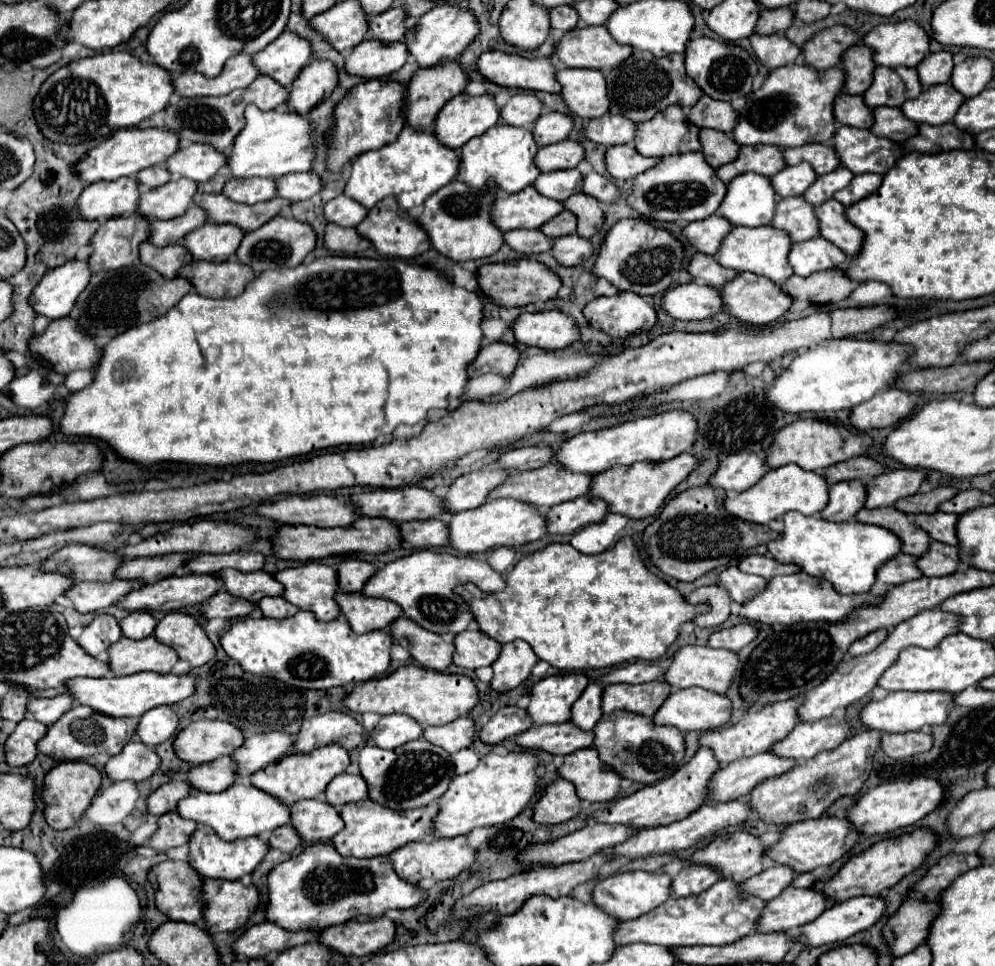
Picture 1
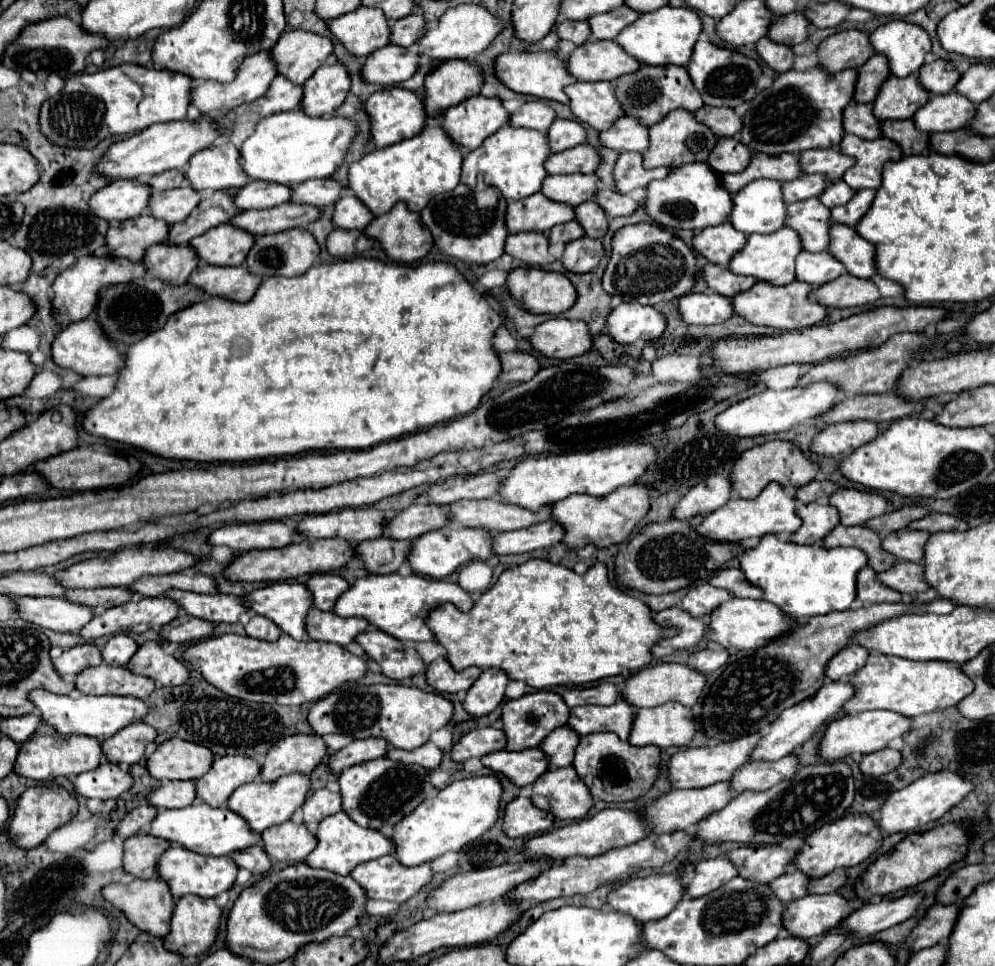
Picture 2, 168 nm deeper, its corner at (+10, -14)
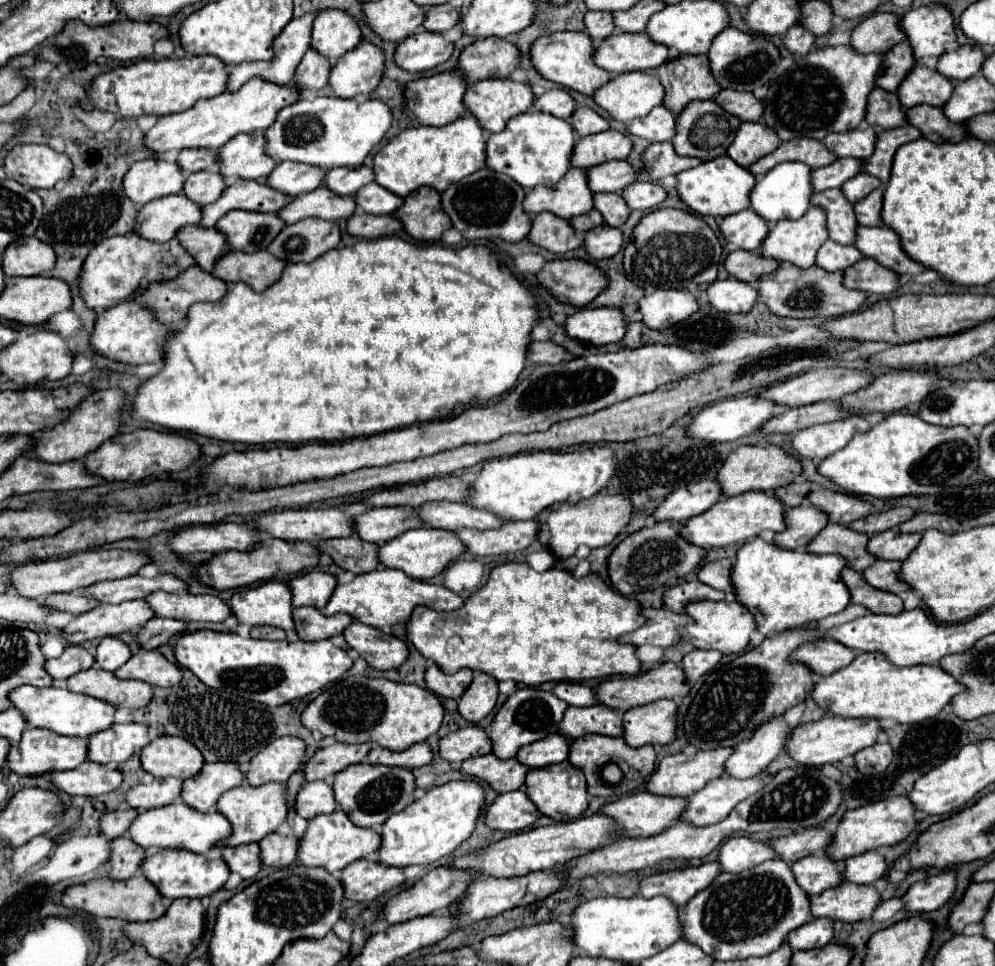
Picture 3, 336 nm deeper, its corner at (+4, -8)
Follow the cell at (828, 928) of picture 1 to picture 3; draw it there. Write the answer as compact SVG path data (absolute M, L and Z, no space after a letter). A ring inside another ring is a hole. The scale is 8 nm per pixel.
M946 869L934 877L928 877L926 881L914 883L908 893L902 897L906 907L910 911L918 913L930 913L946 905L956 891L956 869Z

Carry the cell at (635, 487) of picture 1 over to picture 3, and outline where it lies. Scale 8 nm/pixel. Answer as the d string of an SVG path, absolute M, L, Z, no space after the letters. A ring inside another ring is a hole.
M600 491L590 499L578 501L576 505L556 503L550 509L544 509L540 517L536 517L540 525L538 541L546 545L554 553L554 557L568 559L580 545L596 549L612 543L612 539L628 525L630 515L632 515L632 503L624 495L610 495L606 491Z

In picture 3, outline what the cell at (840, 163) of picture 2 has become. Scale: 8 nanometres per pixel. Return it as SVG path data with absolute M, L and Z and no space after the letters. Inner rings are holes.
M878 127L866 129L850 129L848 133L832 133L824 139L824 145L834 151L838 157L858 157L868 159L874 153Z

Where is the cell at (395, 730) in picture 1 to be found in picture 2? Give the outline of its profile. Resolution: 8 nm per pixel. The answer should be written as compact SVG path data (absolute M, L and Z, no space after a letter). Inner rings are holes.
M378 737L356 739L330 757L330 769L334 773L340 773L350 765L358 765L358 763L386 757L386 753L388 753L388 743L384 739L378 739Z

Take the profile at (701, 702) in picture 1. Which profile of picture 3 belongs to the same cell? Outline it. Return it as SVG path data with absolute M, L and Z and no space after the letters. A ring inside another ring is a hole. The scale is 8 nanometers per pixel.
M670 699L632 707L624 713L624 741L630 747L666 745L676 737L678 707Z

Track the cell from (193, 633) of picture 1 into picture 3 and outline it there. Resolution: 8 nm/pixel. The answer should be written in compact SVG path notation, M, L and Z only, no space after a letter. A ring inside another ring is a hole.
M154 649L144 651L142 655L132 655L120 669L114 671L114 675L118 679L138 679L152 687L172 687L180 683L182 669Z

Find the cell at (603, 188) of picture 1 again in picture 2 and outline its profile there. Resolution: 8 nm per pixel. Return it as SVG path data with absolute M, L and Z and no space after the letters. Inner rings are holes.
M598 189L594 201L606 211L608 217L620 217L620 215L630 215L638 203L632 201L630 197L620 195L618 191L612 189Z

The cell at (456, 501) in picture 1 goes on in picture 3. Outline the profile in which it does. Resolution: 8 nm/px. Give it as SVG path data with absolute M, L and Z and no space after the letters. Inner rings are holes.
M382 507L370 509L352 519L352 529L360 539L370 543L384 543L408 529L422 527L416 509L412 507Z

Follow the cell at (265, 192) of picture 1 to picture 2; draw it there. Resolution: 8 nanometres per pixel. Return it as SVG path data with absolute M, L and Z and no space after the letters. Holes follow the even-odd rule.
M250 181L234 195L234 205L240 209L270 209L290 199L290 187L280 183Z

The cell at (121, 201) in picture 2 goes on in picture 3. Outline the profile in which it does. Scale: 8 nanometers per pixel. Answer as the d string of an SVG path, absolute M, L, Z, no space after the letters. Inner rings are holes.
M156 157L136 161L124 177L124 193L136 203L146 205L164 195L180 193L186 173L176 161L162 161Z

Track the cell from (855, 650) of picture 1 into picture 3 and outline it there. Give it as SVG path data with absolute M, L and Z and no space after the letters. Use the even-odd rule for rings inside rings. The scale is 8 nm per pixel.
M824 639L800 645L790 657L790 661L810 667L810 671L814 671L816 675L830 675L842 669L844 665L852 663L852 659L854 659L852 649L836 641L824 641Z

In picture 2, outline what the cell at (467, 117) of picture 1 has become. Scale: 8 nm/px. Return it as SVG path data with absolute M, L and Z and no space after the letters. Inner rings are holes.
M470 97L458 107L446 109L442 115L442 129L446 131L446 135L450 135L450 139L454 139L458 147L466 147L468 151L480 147L486 137L496 133L506 123L508 123L508 113L502 107L502 103L498 99L488 99L488 97Z

